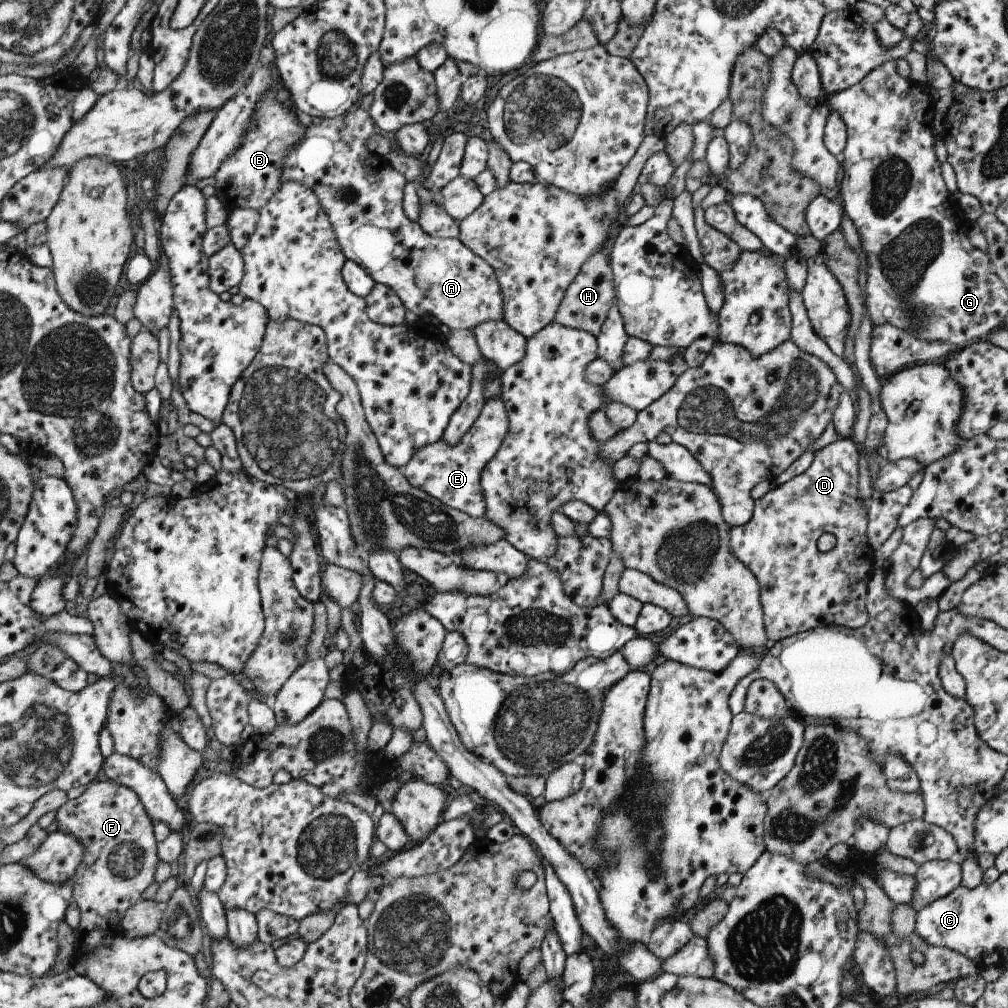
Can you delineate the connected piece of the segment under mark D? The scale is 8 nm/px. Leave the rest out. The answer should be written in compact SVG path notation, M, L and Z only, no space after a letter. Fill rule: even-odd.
M840 437L819 448L803 474L775 485L761 498L754 499L749 522L729 528L727 548L757 580L763 626L769 643L821 625L855 629L867 624L865 599L867 583L875 569L874 554L867 544L867 508L857 498L859 454L853 443L849 438ZM823 533L834 539L834 545L831 550L820 553L816 542Z

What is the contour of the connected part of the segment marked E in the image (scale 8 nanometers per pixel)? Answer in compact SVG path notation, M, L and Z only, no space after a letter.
M493 396L484 401L480 415L473 422L473 426L467 429L455 446L447 446L441 439L423 446L411 455L411 460L407 460L403 468L400 468L401 474L412 487L422 490L441 504L461 511L471 518L483 517L485 501L479 488L479 476L487 460L493 458L505 434L507 434L507 413L503 408L501 397Z

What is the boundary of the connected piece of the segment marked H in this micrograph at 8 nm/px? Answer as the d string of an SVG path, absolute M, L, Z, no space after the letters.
M601 251L595 252L595 254L591 254L587 258L587 262L583 262L583 266L579 268L577 276L567 286L567 290L565 290L561 302L559 302L557 312L555 312L554 321L557 324L584 330L593 336L597 336L599 330L601 330L603 320L607 318L607 312L615 304L615 288L612 282L608 259Z

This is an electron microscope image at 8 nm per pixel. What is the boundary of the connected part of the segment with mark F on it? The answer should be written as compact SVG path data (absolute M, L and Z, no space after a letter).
M107 781L89 783L77 798L67 799L57 810L52 828L71 834L83 844L79 864L73 873L72 898L79 910L79 923L74 930L76 957L98 948L99 942L115 935L124 912L130 905L141 900L141 892L151 884L157 866L157 842L153 834L153 821L145 812L139 797L122 784Z

